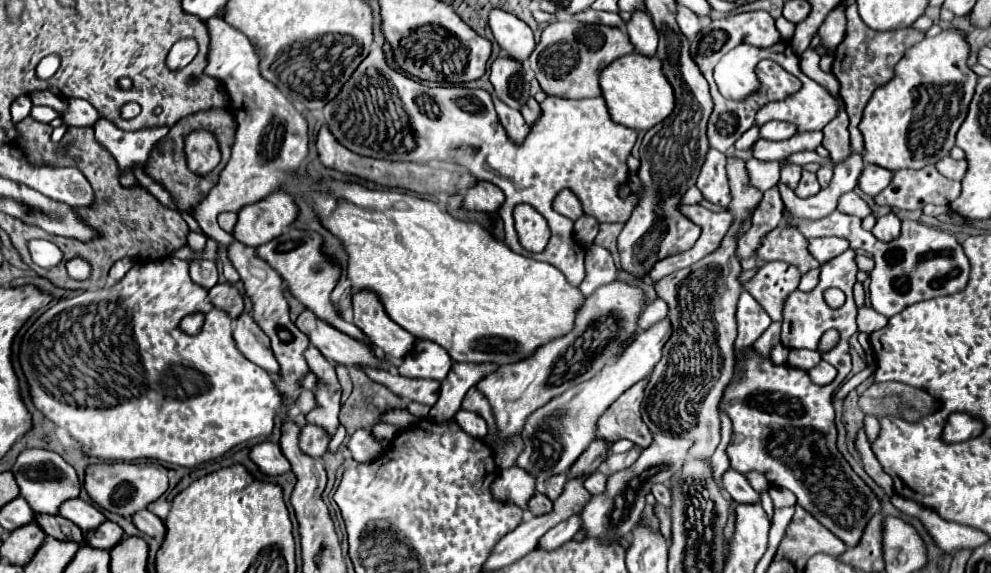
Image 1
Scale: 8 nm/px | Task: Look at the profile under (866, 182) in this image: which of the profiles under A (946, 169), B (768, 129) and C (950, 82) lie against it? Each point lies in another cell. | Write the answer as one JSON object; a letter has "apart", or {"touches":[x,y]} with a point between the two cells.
{"A":"apart","B":"apart","C":{"touches":[880,166]}}

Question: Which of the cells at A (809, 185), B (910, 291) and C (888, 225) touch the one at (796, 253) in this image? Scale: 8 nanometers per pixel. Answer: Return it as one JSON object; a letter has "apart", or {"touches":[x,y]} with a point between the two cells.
{"A":"apart","B":{"touches":[796,229]},"C":"apart"}

